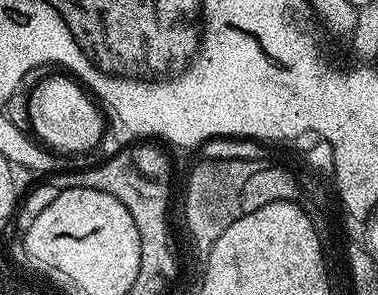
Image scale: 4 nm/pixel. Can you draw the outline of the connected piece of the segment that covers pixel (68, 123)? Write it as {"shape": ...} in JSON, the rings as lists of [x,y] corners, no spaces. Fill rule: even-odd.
{"shape":[[[58,72],[42,79],[28,98],[33,135],[50,147],[70,154],[88,152],[99,144],[104,132],[104,120],[99,111],[93,97],[75,79]]]}

